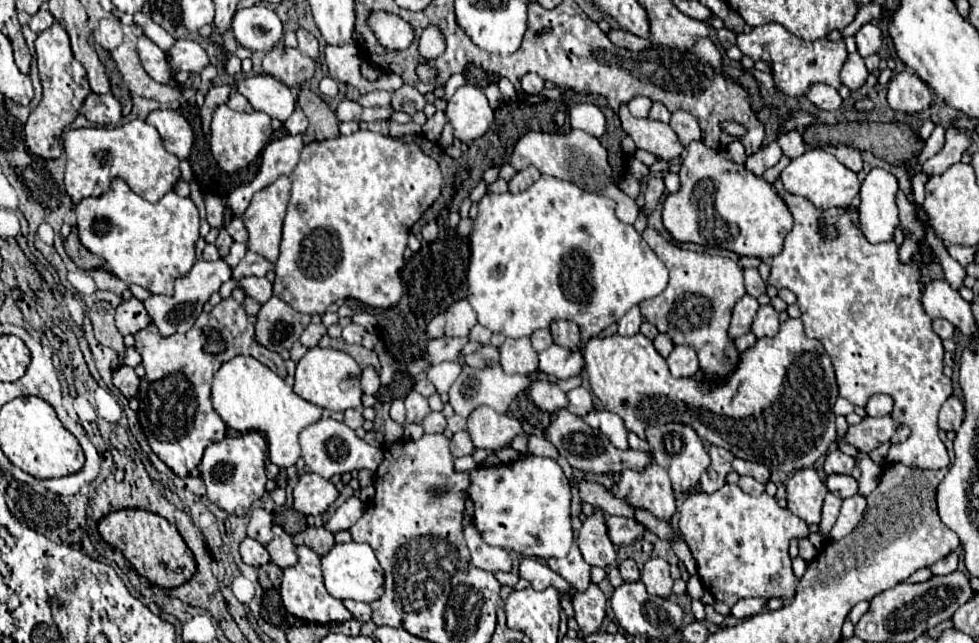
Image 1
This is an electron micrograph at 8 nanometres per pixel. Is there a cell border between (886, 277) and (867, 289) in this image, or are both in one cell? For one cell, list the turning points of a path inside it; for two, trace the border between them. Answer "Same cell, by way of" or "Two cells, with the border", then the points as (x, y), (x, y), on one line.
Same cell, by way of (880, 289)

